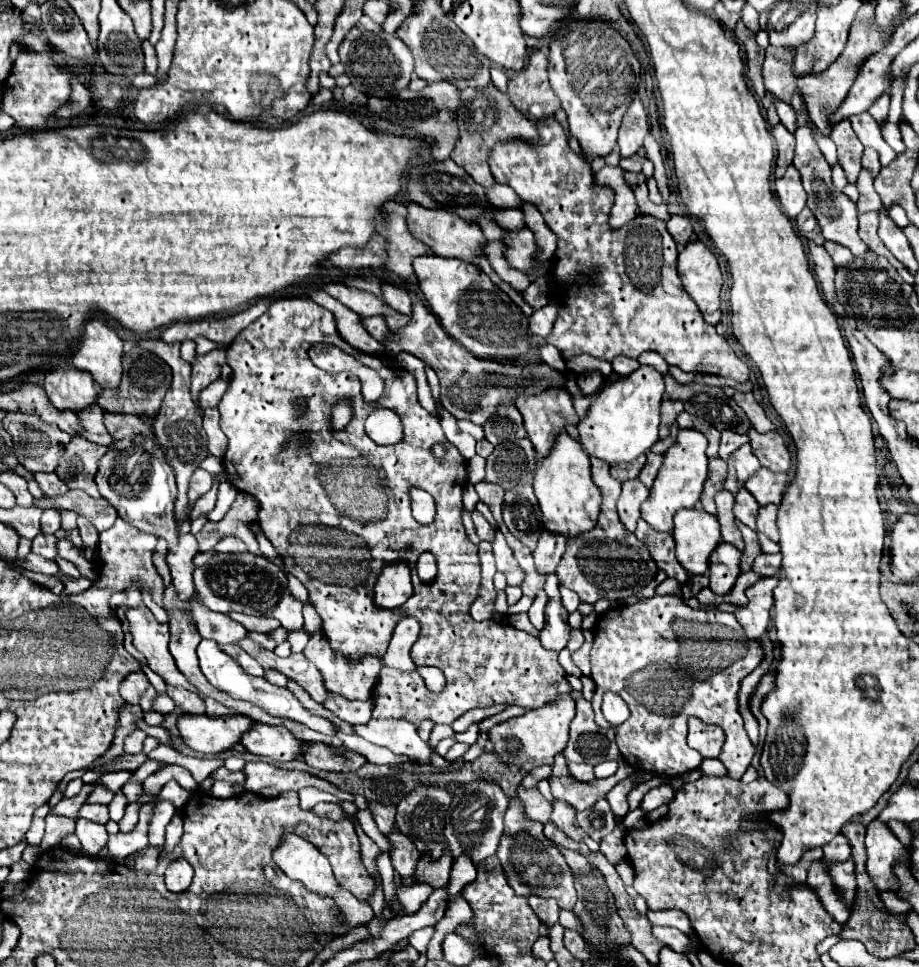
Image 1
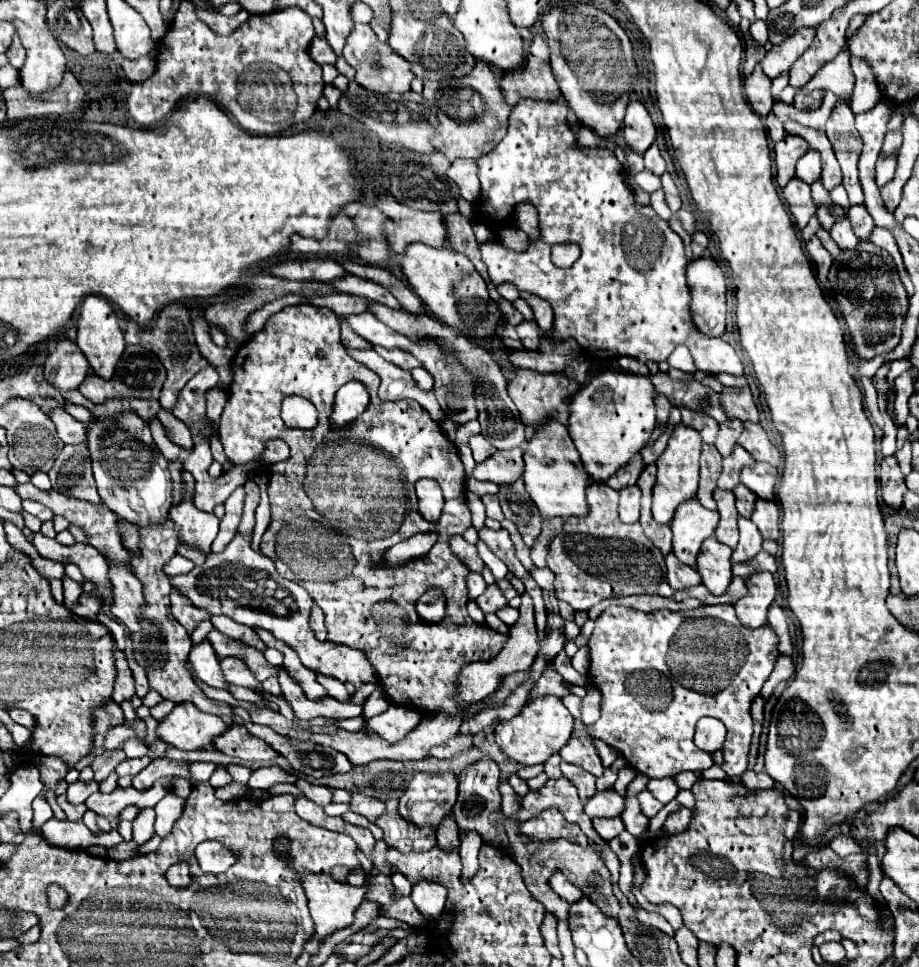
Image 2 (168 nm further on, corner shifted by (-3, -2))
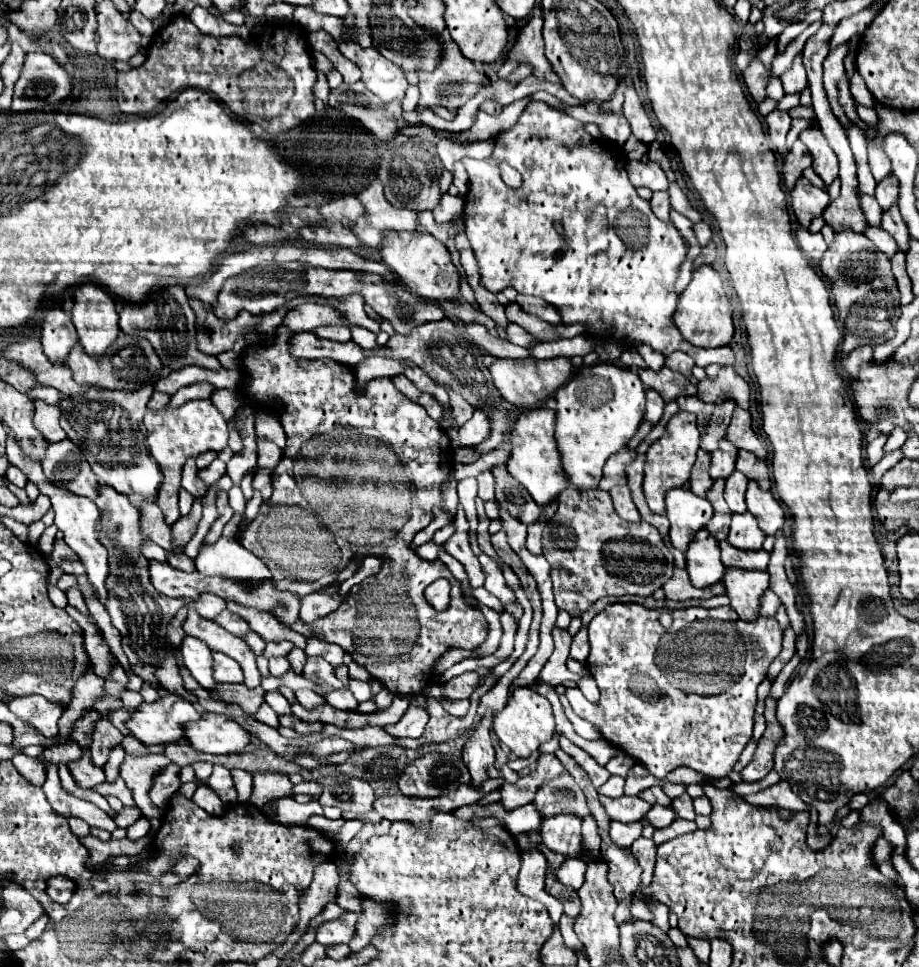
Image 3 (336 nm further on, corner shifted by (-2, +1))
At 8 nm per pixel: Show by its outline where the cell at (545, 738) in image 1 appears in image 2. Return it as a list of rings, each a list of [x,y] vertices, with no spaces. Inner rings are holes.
[[[543,696],[539,700],[529,700],[525,708],[507,722],[499,722],[495,726],[495,742],[505,752],[507,758],[523,764],[523,766],[535,766],[545,764],[555,752],[567,744],[573,730],[573,716],[565,708],[565,704],[555,696]]]

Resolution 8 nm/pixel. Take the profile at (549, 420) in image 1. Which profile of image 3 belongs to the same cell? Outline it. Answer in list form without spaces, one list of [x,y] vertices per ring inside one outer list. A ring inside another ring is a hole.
[[[530,355],[526,359],[496,359],[488,369],[490,369],[494,385],[502,393],[502,397],[522,409],[540,407],[548,397],[552,397],[556,393],[558,387],[566,385],[566,381],[570,381],[570,377],[572,377],[572,363],[568,357],[536,359]]]

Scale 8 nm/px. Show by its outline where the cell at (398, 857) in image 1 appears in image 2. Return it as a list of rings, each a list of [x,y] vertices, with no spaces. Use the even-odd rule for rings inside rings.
[[[383,814],[377,820],[377,826],[385,834],[385,844],[403,854],[423,852],[423,850],[431,850],[435,846],[435,834],[429,826],[417,828],[417,826],[405,822],[399,814]]]

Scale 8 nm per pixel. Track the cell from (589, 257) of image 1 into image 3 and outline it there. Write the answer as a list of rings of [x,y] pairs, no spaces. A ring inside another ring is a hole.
[[[530,101],[518,123],[498,135],[492,157],[484,161],[470,157],[462,159],[470,181],[464,203],[464,223],[466,237],[478,261],[480,285],[492,293],[514,287],[522,295],[542,297],[558,307],[562,323],[580,321],[588,325],[590,333],[604,333],[604,339],[616,345],[634,347],[644,343],[664,355],[684,351],[698,367],[708,367],[712,363],[734,365],[734,351],[730,347],[698,349],[680,335],[672,321],[678,303],[674,283],[686,255],[678,229],[672,223],[660,221],[652,213],[650,203],[638,197],[634,185],[628,181],[628,161],[622,151],[598,143],[594,149],[592,141],[582,143],[578,133],[584,133],[584,125],[580,121],[542,101]],[[500,161],[506,161],[520,171],[522,185],[518,189],[504,185],[500,179]],[[552,221],[562,221],[562,235],[558,235]]]

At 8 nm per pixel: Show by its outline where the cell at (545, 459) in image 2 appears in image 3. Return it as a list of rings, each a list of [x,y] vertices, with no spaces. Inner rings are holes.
[[[536,407],[524,411],[512,425],[510,435],[512,435],[510,437],[512,451],[510,451],[510,461],[506,463],[508,473],[526,487],[526,491],[540,507],[548,505],[556,495],[560,495],[568,487],[554,439],[554,411],[548,407]]]

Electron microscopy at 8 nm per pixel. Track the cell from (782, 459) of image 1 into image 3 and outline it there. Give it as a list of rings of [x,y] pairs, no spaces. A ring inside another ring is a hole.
[[[736,409],[732,415],[732,421],[726,427],[726,439],[736,445],[738,449],[746,449],[752,451],[756,457],[764,459],[766,457],[766,449],[764,445],[758,441],[756,433],[752,431],[752,417],[748,411],[744,409]]]

